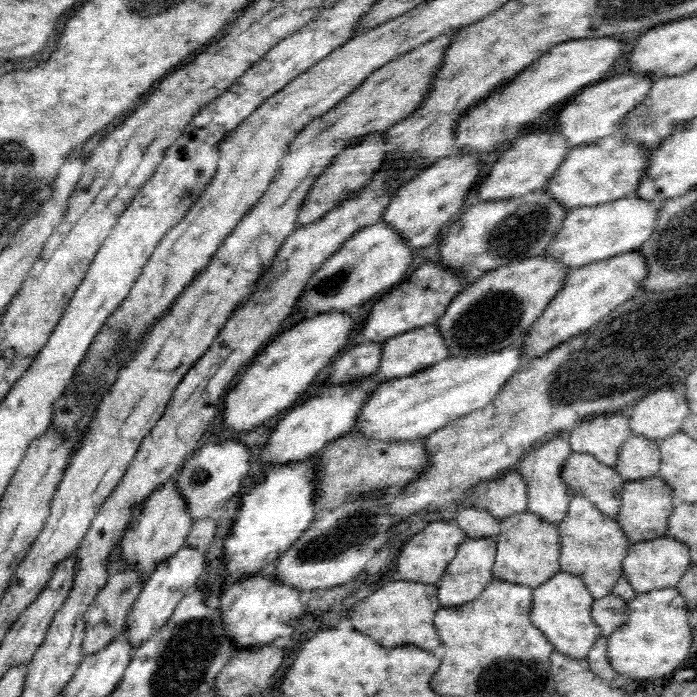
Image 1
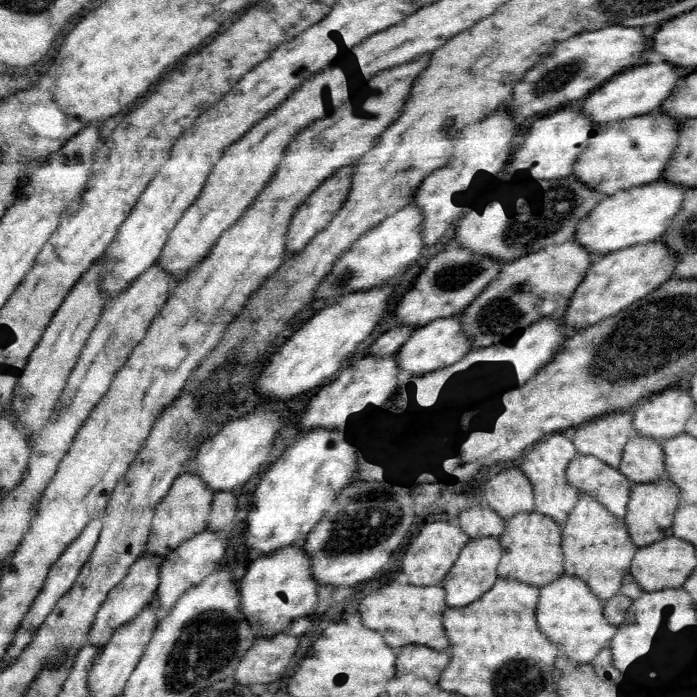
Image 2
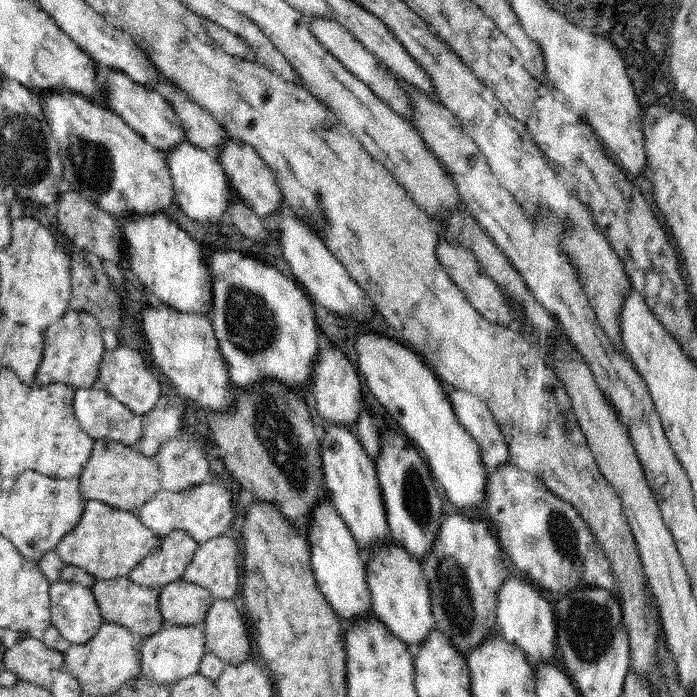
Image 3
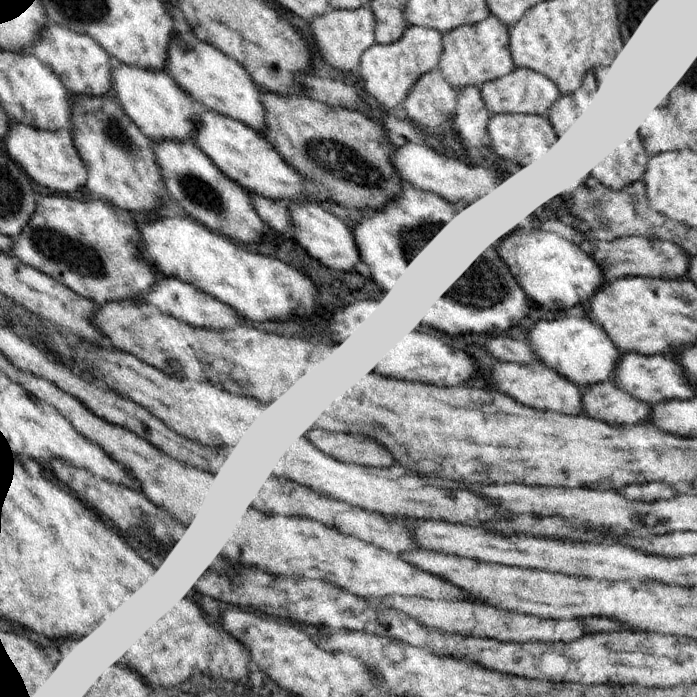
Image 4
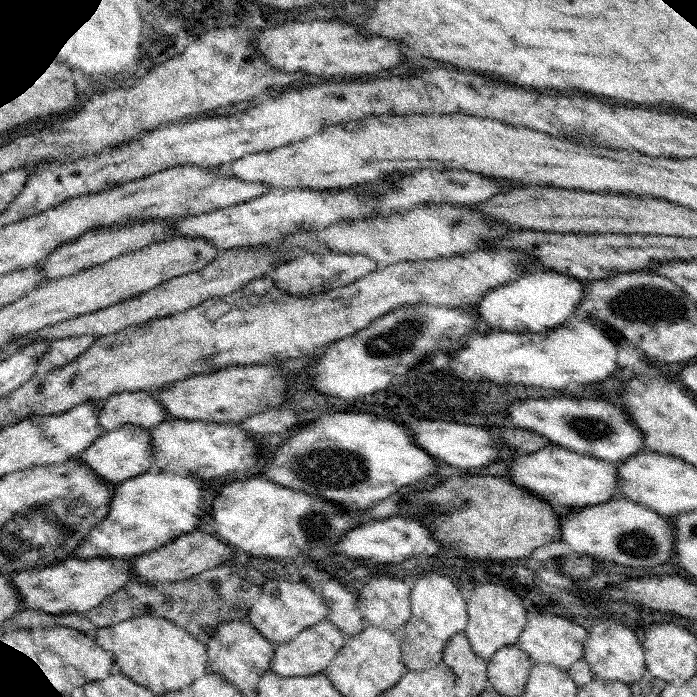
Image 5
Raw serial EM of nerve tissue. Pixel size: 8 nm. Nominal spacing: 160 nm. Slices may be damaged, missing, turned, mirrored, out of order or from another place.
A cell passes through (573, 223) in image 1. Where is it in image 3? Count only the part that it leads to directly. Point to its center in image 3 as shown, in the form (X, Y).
(442, 685)

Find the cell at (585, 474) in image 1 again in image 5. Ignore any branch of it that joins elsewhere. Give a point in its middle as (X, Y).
(471, 671)

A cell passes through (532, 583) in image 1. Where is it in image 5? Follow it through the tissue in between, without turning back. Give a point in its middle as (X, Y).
(368, 664)

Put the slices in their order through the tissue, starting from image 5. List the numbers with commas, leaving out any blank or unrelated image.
5, 4, 3, 2, 1

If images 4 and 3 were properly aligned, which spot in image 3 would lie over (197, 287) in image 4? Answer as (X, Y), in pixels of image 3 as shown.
(483, 456)

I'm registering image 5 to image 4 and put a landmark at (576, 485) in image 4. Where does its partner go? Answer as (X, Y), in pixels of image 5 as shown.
(108, 331)

